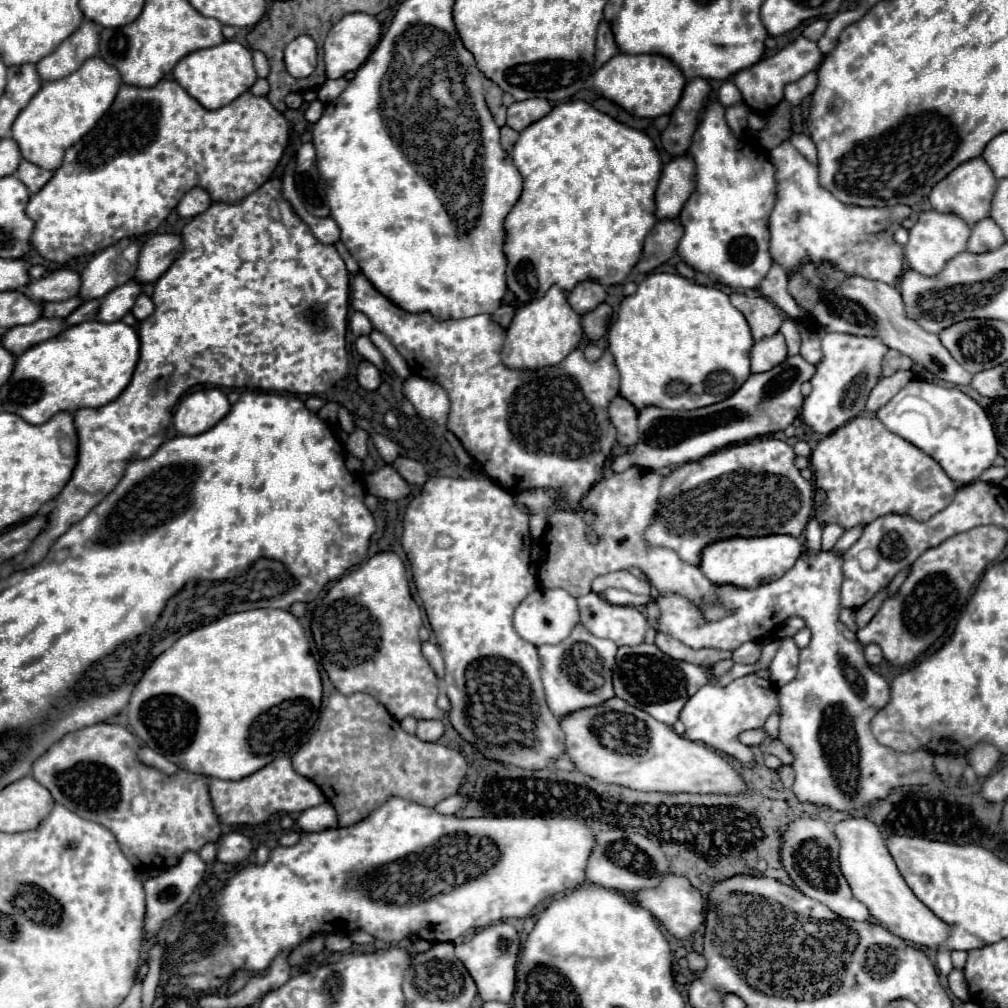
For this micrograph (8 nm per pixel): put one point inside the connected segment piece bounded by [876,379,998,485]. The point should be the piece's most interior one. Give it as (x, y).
(952, 428)

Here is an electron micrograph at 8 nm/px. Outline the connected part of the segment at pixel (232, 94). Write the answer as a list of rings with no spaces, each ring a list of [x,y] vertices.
[[[224,41],[222,45],[200,49],[186,55],[182,61],[178,61],[172,75],[186,89],[186,93],[190,93],[206,109],[220,109],[230,105],[236,97],[246,93],[256,81],[252,53],[238,41]]]

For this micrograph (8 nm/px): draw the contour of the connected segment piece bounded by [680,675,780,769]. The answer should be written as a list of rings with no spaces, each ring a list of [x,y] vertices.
[[[746,675],[746,677],[732,681],[726,687],[704,685],[696,695],[688,699],[688,703],[684,705],[680,713],[680,721],[686,727],[682,737],[688,741],[700,741],[708,747],[714,747],[716,753],[728,755],[732,761],[740,763],[742,767],[752,769],[756,767],[754,751],[752,747],[740,741],[740,733],[762,727],[772,713],[780,713],[780,705],[778,705],[776,689],[768,679]]]

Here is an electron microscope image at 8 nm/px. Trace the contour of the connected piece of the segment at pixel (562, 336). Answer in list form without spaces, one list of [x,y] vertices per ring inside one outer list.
[[[550,287],[542,299],[522,305],[510,327],[506,329],[506,343],[502,349],[502,363],[510,369],[542,369],[560,363],[580,341],[580,317],[572,311],[560,287]]]

